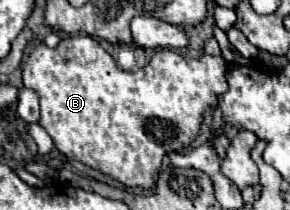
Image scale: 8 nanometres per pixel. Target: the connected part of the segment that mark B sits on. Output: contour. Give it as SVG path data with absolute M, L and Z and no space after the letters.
M74 36L74 38L64 38L60 40L60 44L56 48L48 48L46 44L38 44L32 52L30 52L30 58L26 60L24 64L24 70L22 70L22 84L24 88L30 88L38 94L40 98L40 126L48 132L48 136L52 138L54 146L66 156L66 158L72 158L72 160L78 160L118 182L122 182L126 188L136 188L136 186L142 186L142 188L150 188L154 184L154 174L158 172L160 164L162 164L162 158L168 154L168 152L182 152L184 148L190 146L190 142L198 136L198 130L200 130L200 124L202 124L202 114L208 106L216 106L218 102L218 96L224 94L228 90L228 84L226 84L226 60L222 56L202 56L200 60L190 60L186 56L180 56L168 48L164 50L158 50L158 54L152 56L152 66L148 64L146 68L140 68L136 74L134 72L126 72L122 68L116 66L116 60L108 54L108 52L98 52L98 42L90 36Z

